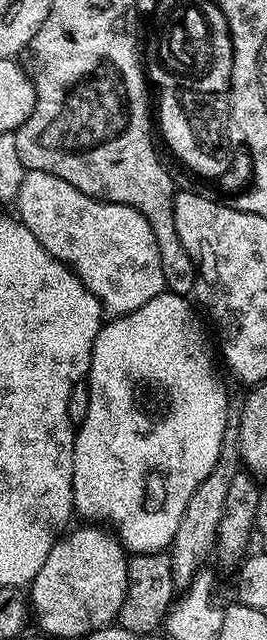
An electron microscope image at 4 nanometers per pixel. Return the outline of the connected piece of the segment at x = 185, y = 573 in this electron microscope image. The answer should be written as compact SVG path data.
M231 429L223 436L221 453L213 473L209 473L209 477L205 477L205 481L201 481L201 485L197 485L193 497L189 497L189 505L185 505L185 517L181 517L181 525L177 529L175 540L171 542L169 554L176 588L190 587L191 582L206 564L203 562L210 557L211 550L213 552L216 550L221 513L225 513L225 496L229 493L229 484L233 482L233 477L240 467L239 432Z

